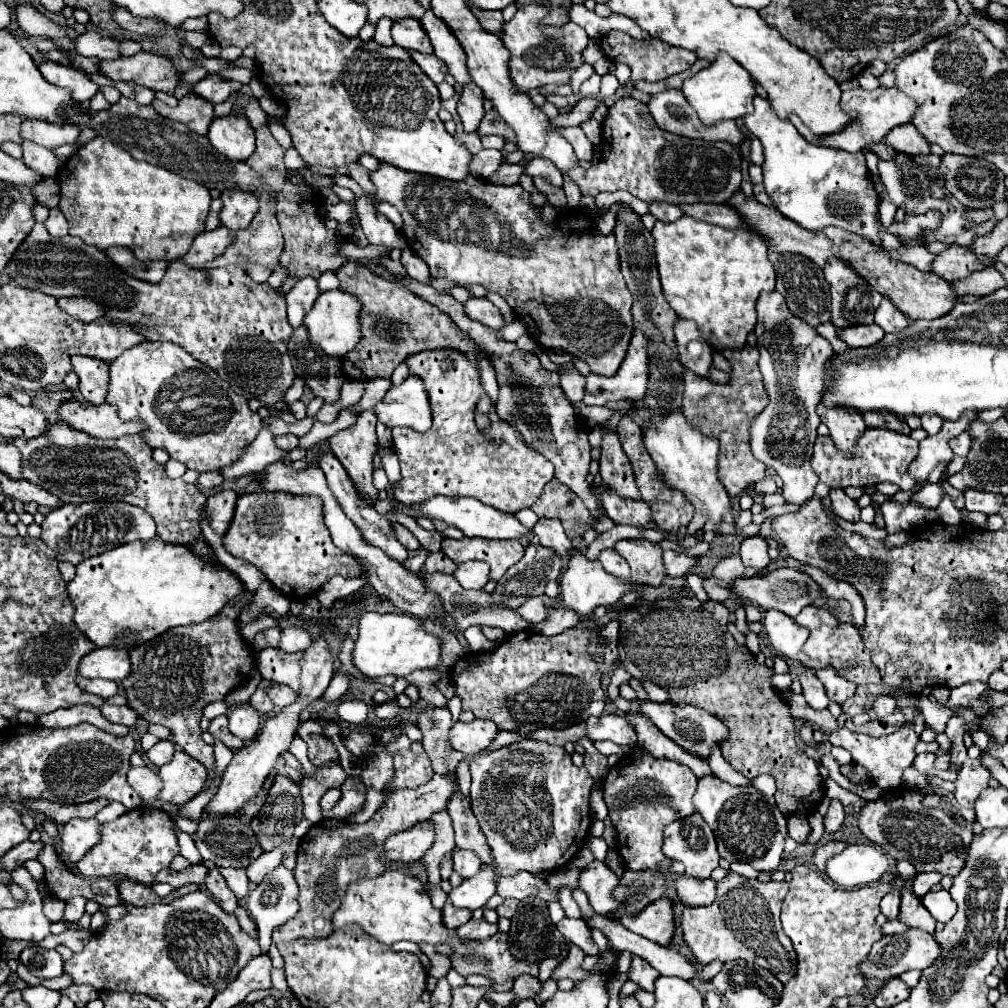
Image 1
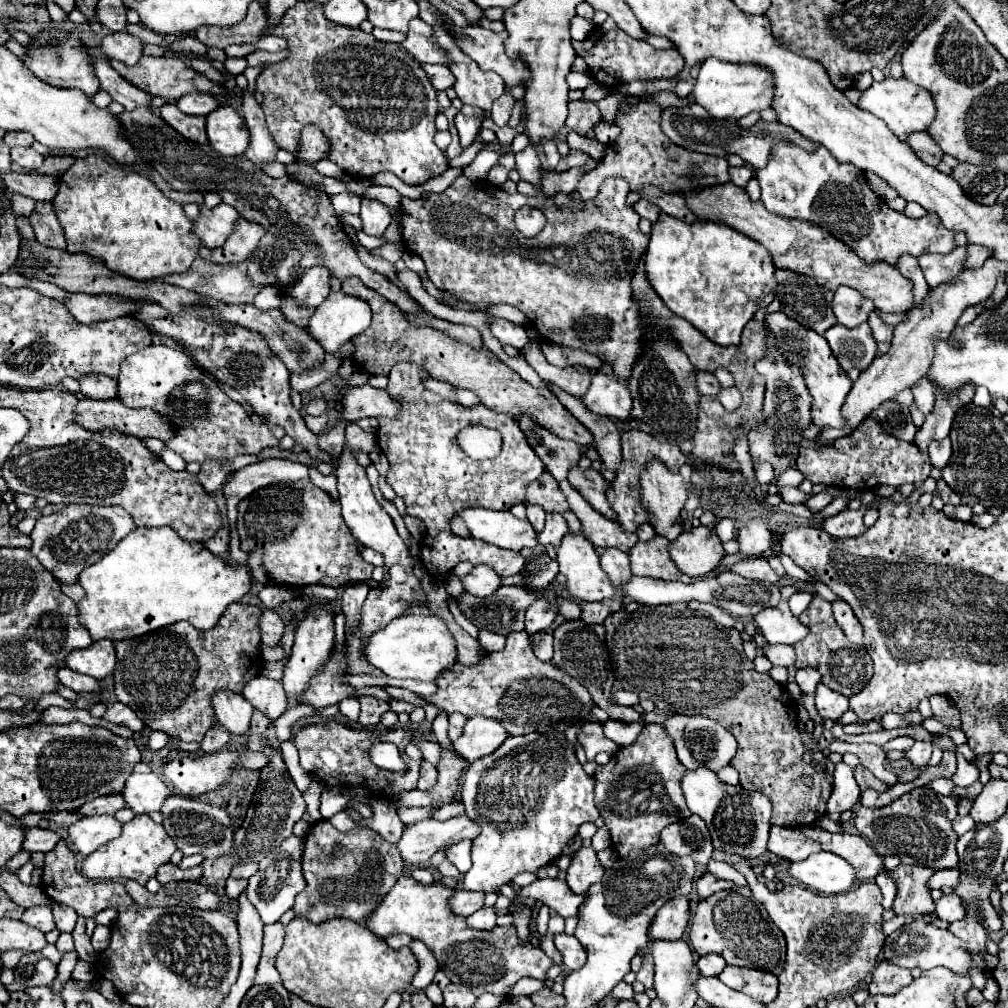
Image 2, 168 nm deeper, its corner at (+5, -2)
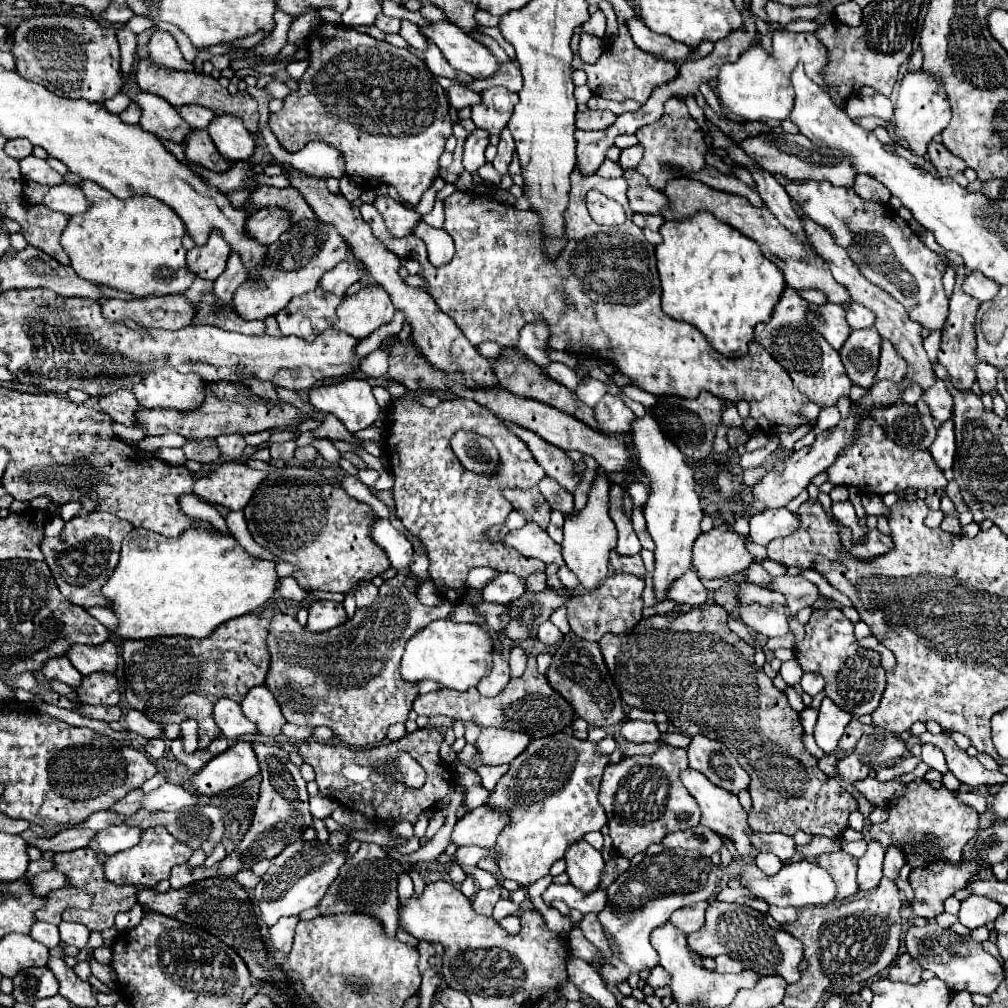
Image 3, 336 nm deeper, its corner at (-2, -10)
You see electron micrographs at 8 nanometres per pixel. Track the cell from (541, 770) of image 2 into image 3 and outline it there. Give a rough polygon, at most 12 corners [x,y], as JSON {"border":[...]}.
{"border":[[532,740],[486,802],[504,878],[536,882],[608,822],[608,756]]}

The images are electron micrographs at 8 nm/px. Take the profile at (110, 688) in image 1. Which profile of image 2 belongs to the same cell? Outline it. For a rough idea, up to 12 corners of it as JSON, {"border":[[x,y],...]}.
{"border":[[63,666],[57,678],[75,692],[101,690],[101,682]]}

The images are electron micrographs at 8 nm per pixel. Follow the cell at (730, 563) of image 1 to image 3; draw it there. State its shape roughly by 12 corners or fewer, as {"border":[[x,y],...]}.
{"border":[[800,576],[772,578],[770,586],[784,594],[788,612],[812,606],[818,588]]}

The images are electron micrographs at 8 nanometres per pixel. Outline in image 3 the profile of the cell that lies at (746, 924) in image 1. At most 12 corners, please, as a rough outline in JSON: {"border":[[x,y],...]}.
{"border":[[714,900],[688,936],[758,976],[800,980],[802,942],[750,906]]}

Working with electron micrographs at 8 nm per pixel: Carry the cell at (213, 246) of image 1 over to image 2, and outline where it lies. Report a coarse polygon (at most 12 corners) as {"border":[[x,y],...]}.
{"border":[[239,218],[221,248],[201,248],[215,264],[243,262],[265,234],[255,222]]}

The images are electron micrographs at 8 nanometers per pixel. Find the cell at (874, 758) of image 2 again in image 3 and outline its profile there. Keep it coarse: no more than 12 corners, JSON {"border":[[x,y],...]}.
{"border":[[902,766],[878,768],[878,780],[888,782],[902,776]]}

